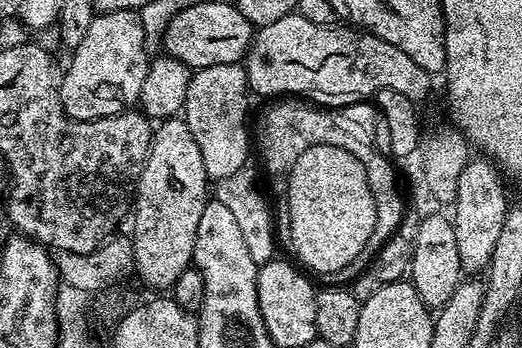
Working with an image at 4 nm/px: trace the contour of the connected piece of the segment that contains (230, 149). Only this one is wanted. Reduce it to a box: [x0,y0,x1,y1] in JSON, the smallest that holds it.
[182,64,253,182]

